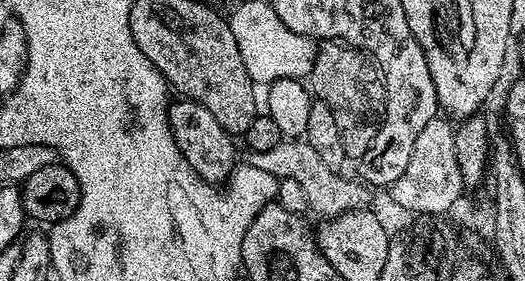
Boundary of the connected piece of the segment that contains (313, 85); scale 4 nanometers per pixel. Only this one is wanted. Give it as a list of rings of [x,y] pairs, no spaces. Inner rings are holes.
[[[336,40],[321,41],[314,49],[314,61],[308,77],[308,87],[336,117],[340,129],[340,146],[344,146],[347,161],[357,162],[370,149],[386,114],[386,86],[377,64],[361,48]]]

